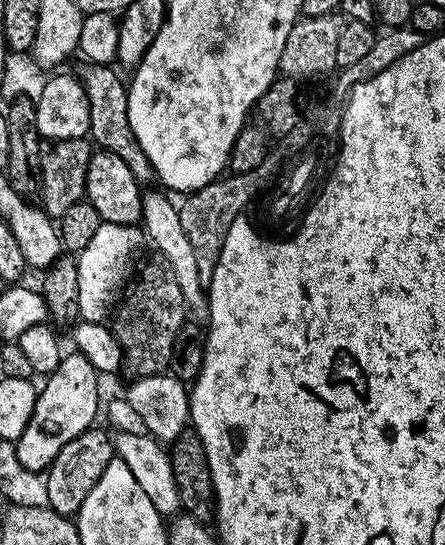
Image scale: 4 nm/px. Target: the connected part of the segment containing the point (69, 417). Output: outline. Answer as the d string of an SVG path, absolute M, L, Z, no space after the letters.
M70 351L61 358L59 365L45 378L46 386L38 389L36 407L32 411L32 419L28 419L28 427L24 427L24 435L17 438L16 448L20 463L28 467L28 471L42 473L50 468L50 464L60 455L60 447L72 443L76 435L95 424L94 416L99 416L98 380L100 374L88 363L82 353Z

